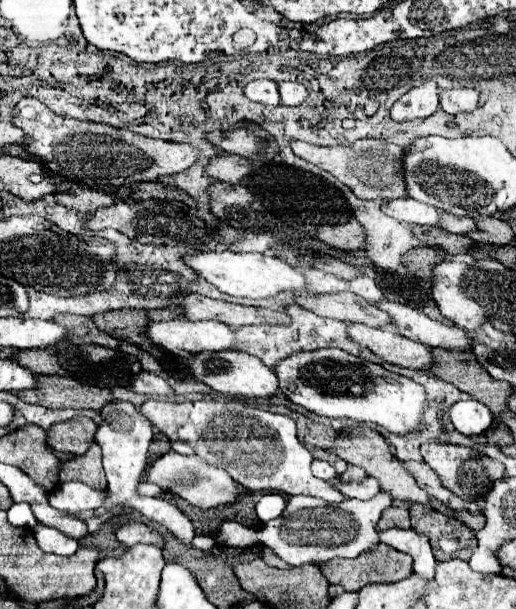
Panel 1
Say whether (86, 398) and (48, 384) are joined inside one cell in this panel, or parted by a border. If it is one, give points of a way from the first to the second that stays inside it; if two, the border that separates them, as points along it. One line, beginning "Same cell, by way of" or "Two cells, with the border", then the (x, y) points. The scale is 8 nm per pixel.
Same cell, by way of (65, 392)

